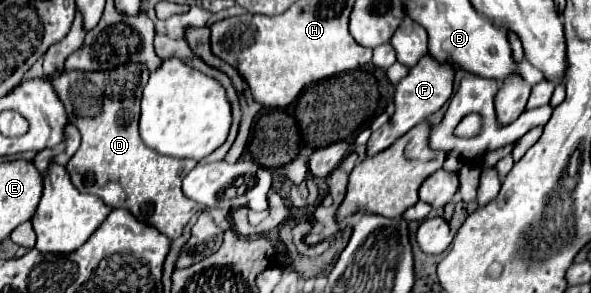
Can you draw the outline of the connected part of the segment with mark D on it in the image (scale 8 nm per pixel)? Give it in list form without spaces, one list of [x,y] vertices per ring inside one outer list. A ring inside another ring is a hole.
[[[126,64],[112,72],[62,72],[52,80],[52,88],[58,98],[64,100],[66,110],[70,104],[70,114],[76,128],[82,134],[82,144],[78,152],[66,164],[66,170],[72,178],[72,184],[86,194],[96,194],[110,208],[124,208],[140,222],[164,232],[170,240],[182,236],[184,226],[196,214],[196,202],[182,194],[182,178],[196,166],[194,160],[178,160],[170,156],[160,156],[144,146],[138,134],[138,118],[140,118],[140,96],[148,82],[148,70],[140,64]]]

